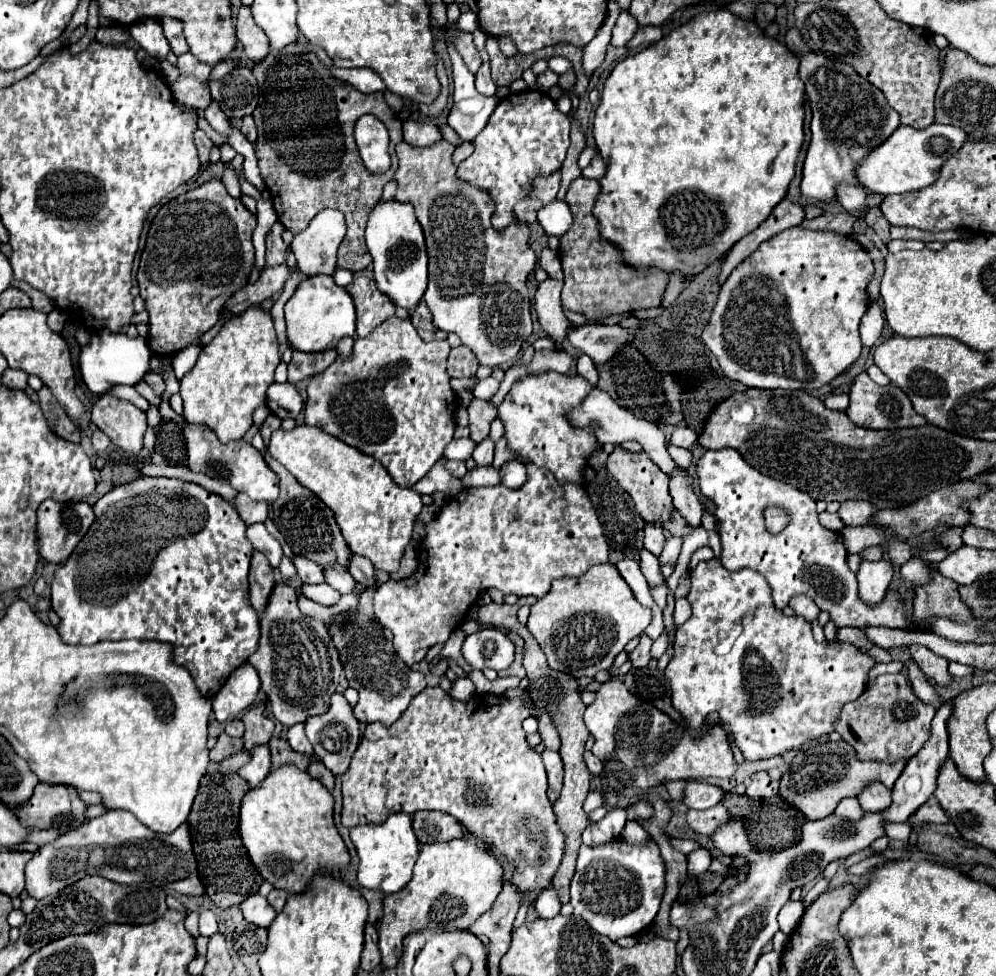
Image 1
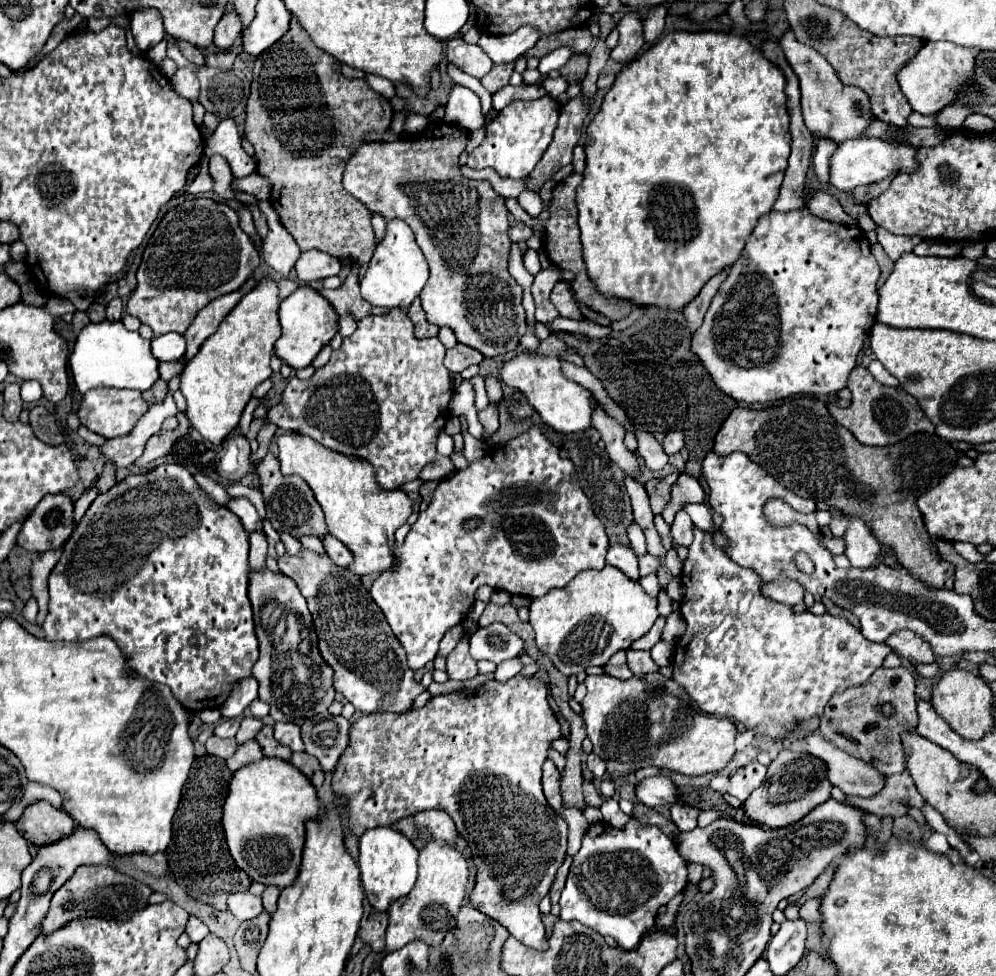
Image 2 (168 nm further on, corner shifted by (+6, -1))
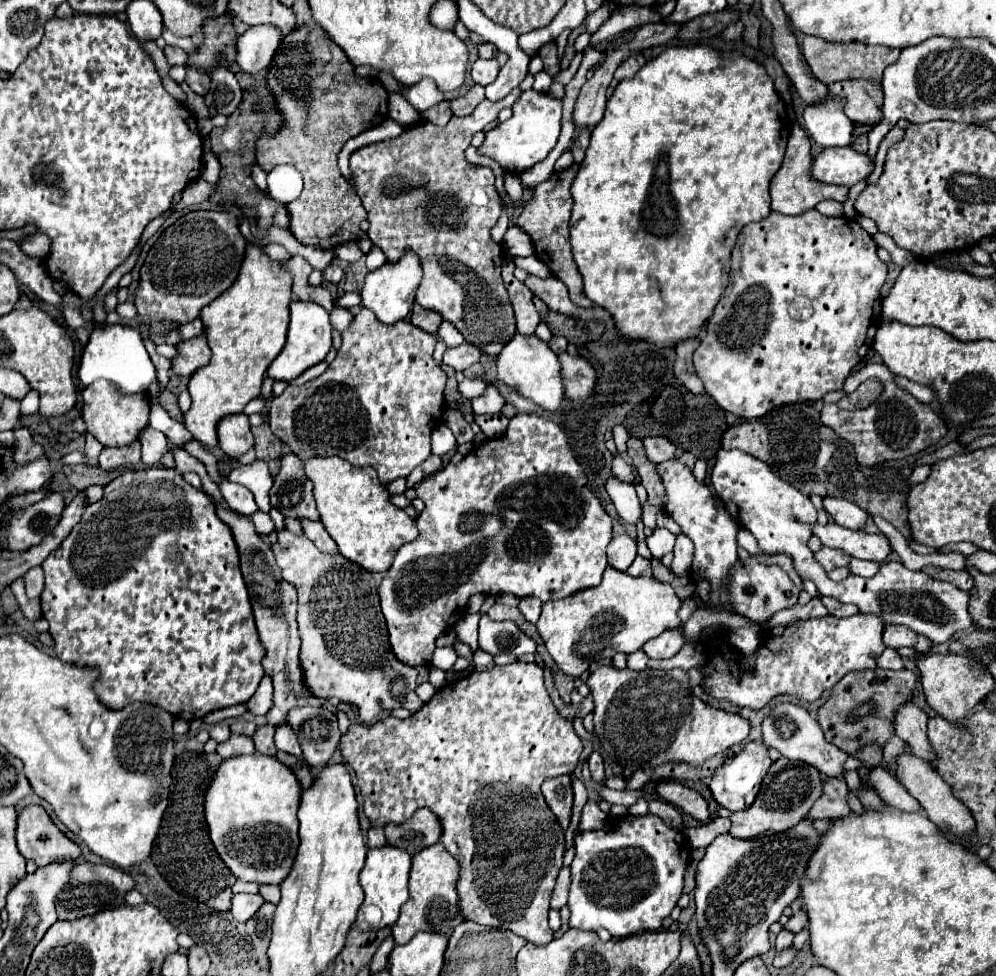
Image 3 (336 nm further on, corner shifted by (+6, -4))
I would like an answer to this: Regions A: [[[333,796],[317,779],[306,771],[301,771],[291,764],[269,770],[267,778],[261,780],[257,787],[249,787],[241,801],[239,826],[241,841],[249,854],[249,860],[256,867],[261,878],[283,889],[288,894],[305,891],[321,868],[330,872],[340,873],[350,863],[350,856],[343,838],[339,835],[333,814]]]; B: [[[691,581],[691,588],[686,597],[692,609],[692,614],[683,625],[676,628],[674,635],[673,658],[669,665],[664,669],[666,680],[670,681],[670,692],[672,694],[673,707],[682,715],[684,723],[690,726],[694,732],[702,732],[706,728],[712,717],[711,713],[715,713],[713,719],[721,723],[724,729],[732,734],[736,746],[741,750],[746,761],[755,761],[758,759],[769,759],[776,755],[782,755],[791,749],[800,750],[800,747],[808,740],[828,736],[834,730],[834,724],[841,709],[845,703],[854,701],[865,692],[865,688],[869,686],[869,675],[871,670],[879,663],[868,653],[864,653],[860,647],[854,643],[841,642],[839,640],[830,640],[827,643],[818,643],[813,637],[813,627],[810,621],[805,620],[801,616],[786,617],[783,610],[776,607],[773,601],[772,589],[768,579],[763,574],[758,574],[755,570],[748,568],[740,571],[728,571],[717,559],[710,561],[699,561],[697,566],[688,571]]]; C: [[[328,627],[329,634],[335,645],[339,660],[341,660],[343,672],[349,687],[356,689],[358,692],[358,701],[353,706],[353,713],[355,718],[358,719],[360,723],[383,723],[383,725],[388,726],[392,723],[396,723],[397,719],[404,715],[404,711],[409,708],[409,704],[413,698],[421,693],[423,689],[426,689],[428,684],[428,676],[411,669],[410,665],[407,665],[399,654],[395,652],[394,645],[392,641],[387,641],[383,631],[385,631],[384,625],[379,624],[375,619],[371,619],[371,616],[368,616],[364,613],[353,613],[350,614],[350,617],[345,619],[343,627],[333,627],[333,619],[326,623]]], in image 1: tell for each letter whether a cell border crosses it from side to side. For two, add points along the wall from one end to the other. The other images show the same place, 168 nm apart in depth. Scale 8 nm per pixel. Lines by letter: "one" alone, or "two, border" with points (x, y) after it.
A: one
B: one
C: one

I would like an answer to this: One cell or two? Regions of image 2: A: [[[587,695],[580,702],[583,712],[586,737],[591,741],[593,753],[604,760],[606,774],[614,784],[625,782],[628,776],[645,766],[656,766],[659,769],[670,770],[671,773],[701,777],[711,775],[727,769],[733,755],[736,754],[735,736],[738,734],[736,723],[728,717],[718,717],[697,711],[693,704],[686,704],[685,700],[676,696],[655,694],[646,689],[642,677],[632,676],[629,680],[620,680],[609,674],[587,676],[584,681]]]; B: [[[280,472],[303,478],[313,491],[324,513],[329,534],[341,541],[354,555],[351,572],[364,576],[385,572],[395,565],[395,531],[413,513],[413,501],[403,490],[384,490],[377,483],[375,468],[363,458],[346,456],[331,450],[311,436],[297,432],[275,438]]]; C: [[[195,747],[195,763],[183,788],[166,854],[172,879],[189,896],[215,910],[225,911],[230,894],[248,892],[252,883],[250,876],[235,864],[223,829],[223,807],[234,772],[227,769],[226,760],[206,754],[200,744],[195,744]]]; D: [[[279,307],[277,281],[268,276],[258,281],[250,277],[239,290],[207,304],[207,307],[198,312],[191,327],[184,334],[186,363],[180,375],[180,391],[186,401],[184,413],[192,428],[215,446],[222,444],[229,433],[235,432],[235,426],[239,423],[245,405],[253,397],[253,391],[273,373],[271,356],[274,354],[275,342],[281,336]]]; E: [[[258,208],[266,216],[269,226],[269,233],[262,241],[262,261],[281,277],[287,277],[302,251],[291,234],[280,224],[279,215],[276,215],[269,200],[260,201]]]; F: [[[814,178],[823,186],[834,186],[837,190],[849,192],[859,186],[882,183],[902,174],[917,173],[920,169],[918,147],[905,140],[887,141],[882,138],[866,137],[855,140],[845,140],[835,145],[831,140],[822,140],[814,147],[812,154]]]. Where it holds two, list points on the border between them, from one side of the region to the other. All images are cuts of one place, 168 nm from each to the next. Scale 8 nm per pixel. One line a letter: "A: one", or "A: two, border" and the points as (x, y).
A: one
B: one
C: one
D: two, border (258, 281), (224, 316), (215, 331), (198, 348), (194, 356), (186, 361)
E: one
F: two, border (837, 145), (829, 161), (830, 184)

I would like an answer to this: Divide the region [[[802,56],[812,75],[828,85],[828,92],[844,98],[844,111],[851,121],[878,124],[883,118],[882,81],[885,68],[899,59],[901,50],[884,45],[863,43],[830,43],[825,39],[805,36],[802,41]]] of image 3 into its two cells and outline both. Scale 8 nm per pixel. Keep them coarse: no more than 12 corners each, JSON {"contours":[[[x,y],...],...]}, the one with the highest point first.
{"contours":[[[805,36],[802,56],[830,86],[882,81],[901,50]],[[873,79],[828,86],[851,121],[878,124],[883,92]]]}

